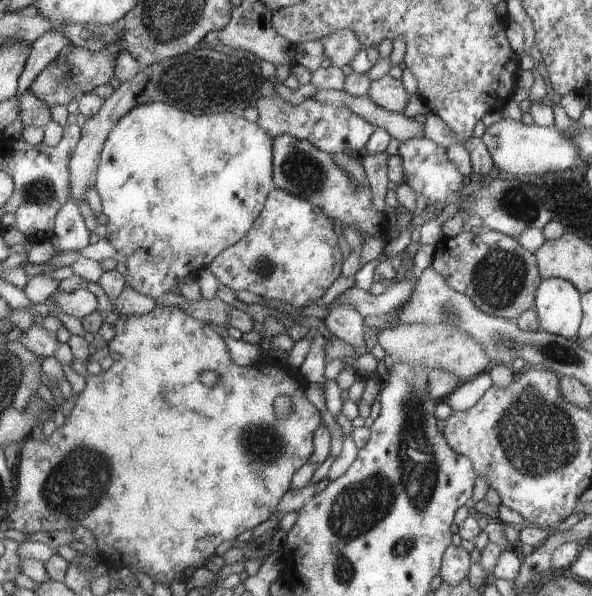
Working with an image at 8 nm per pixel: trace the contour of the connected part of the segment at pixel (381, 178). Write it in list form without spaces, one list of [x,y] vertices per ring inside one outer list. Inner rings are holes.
[[[386,152],[380,154],[372,154],[363,156],[362,166],[366,173],[368,183],[372,184],[372,188],[376,188],[376,208],[380,208],[383,213],[387,205],[385,204],[386,194],[388,192],[388,161],[390,155]]]

